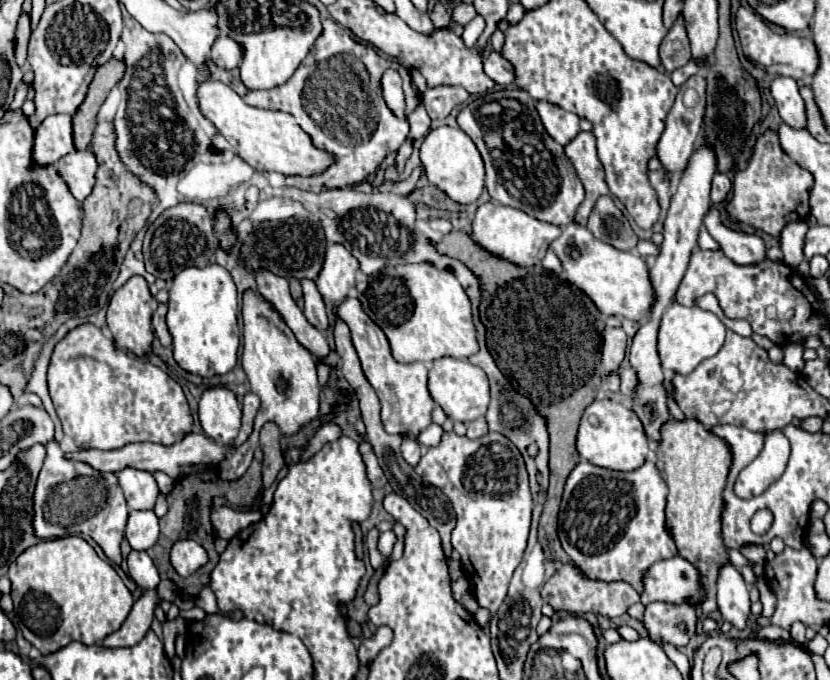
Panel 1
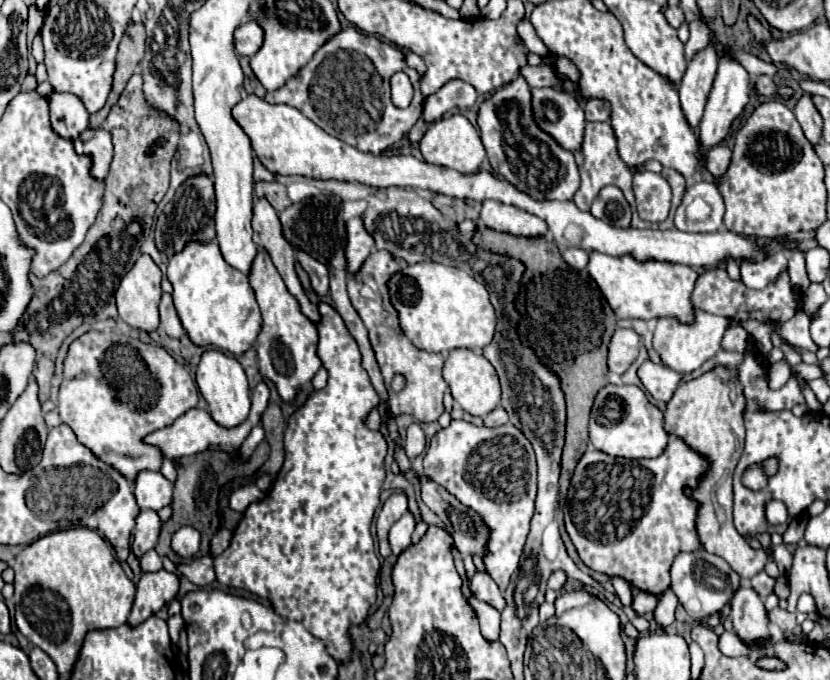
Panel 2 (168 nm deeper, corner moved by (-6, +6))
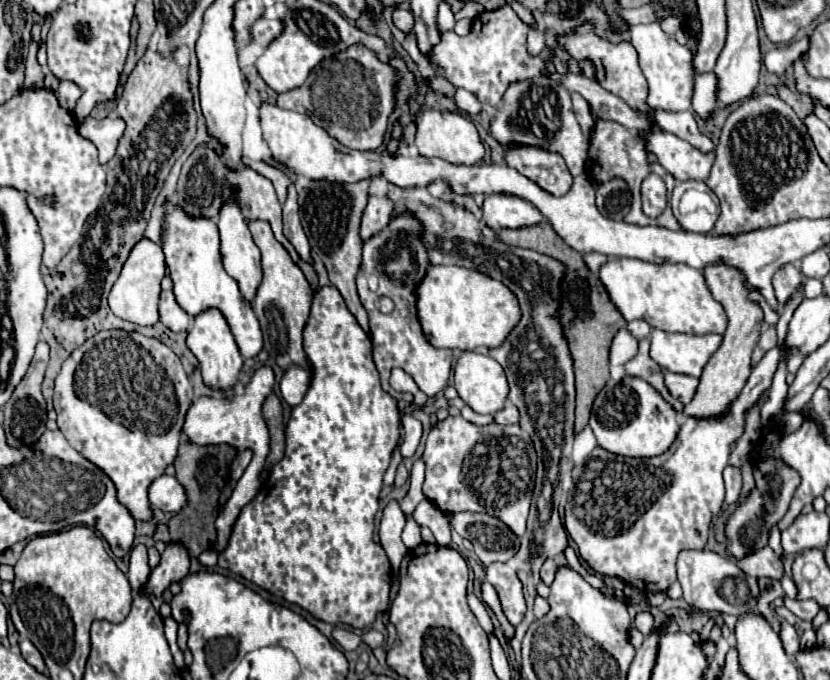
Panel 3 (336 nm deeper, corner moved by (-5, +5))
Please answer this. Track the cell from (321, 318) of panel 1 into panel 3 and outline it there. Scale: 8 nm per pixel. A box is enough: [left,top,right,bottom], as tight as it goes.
[283,185,313,265]

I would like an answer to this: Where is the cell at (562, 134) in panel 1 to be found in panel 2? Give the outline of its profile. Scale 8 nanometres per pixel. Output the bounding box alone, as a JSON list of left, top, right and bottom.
[532,88,584,152]

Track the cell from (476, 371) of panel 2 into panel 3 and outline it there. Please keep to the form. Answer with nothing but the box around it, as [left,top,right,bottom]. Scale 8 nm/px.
[455,351,509,413]

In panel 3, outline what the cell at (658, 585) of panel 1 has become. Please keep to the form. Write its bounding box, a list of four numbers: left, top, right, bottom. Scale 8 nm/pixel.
[677,551,759,617]

